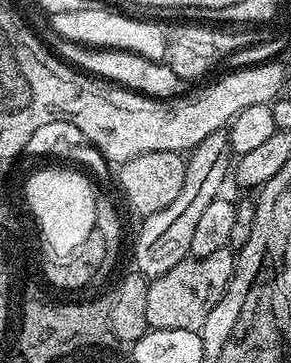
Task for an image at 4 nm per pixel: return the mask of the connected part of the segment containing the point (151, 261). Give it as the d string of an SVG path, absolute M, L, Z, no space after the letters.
M224 131L212 133L201 141L186 159L183 190L175 196L175 200L159 212L146 215L135 240L133 250L134 269L144 275L147 280L158 278L190 255L192 234L211 200L217 198L225 176L228 177L231 166L231 151L228 135Z

